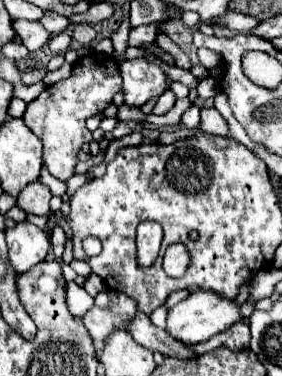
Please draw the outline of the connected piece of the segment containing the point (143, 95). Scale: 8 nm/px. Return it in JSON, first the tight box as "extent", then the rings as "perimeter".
{"extent":[121,59,167,107],"perimeter":[[[133,59],[121,63],[125,103],[141,107],[145,101],[167,91],[167,75],[147,59]]]}

